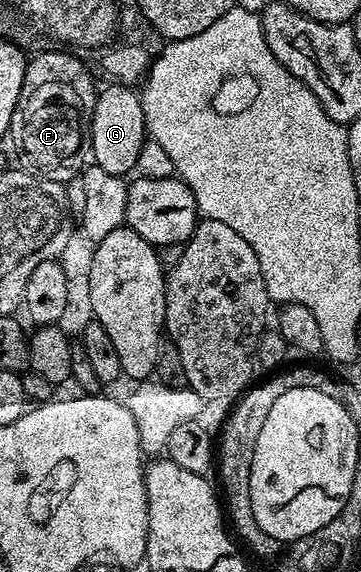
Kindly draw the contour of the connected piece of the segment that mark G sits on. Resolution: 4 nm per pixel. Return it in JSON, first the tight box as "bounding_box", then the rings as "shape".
{"bounding_box":[89,84,148,177],"shape":[[[130,84],[108,85],[108,89],[98,90],[95,99],[89,153],[94,164],[109,171],[109,175],[123,177],[127,172],[130,174],[134,170],[137,155],[141,152],[143,142],[148,136],[147,124],[143,118],[143,98]]]}

